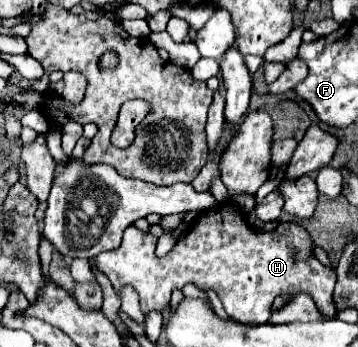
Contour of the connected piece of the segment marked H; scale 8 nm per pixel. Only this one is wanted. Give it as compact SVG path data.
M228 201L216 209L200 213L188 233L184 233L174 249L164 257L156 257L156 237L152 233L142 233L130 225L124 231L124 239L118 249L104 251L94 259L98 269L108 275L116 291L124 285L132 285L138 291L144 313L152 309L168 309L172 289L182 289L186 283L194 283L202 291L214 289L224 303L228 317L240 323L258 325L270 319L276 295L294 297L298 293L308 293L324 315L336 311L330 299L336 273L312 255L312 247L308 231L300 225L282 223L270 233L256 231L246 225L240 209Z

